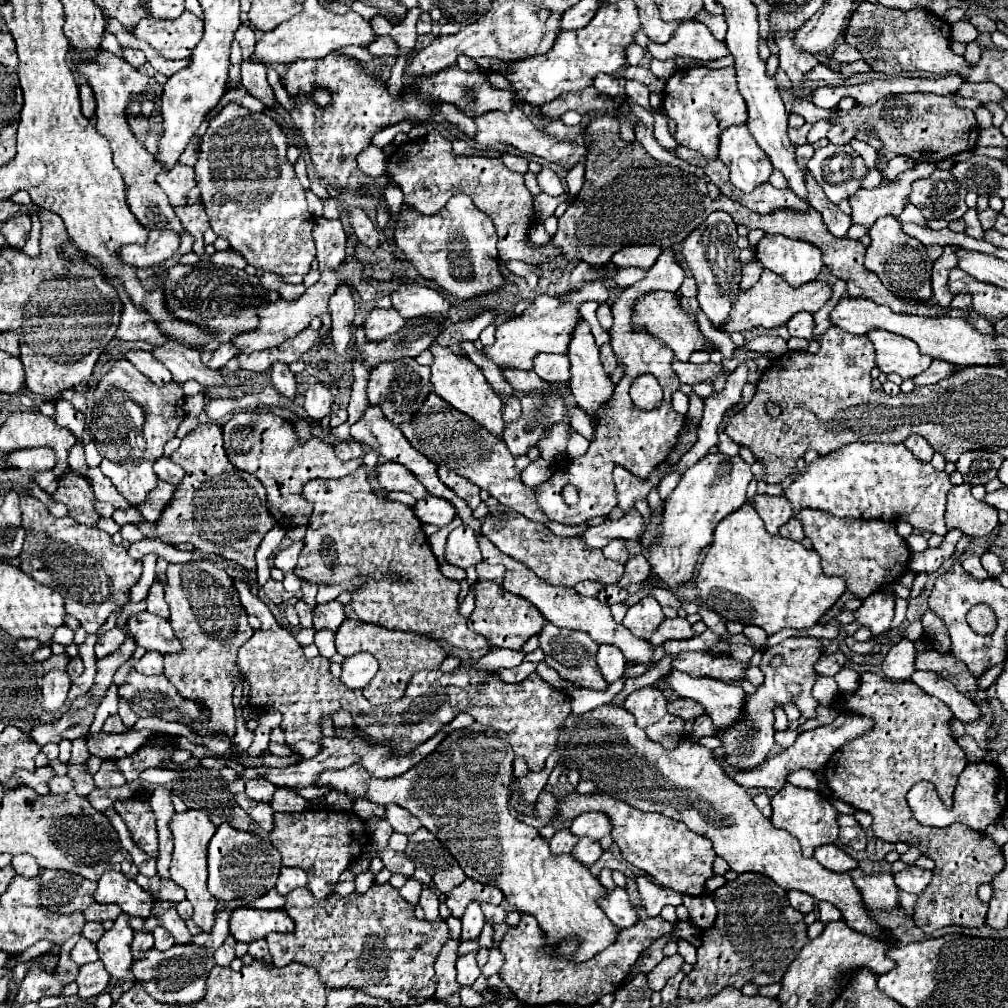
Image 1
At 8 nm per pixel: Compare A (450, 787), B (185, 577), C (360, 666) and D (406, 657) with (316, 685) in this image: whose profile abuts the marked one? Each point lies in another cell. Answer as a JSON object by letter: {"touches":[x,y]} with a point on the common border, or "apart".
{"A":{"touches":[505,733]},"B":{"touches":[236,655]},"C":{"touches":[347,685]},"D":{"touches":[404,691]}}

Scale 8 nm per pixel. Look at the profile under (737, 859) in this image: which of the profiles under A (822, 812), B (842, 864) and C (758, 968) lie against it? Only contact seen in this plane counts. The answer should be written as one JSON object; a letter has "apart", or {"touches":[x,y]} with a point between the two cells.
{"A":{"touches":[793,837]},"B":{"touches":[827,868]},"C":{"touches":[766,876]}}

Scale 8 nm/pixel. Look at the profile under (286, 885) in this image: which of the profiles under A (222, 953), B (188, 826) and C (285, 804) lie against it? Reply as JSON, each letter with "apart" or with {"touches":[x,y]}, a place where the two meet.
{"A":"apart","B":"apart","C":"apart"}

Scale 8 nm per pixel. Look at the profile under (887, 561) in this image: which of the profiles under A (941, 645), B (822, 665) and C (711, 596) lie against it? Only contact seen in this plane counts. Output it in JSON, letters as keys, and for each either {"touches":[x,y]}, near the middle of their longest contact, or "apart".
{"A":"apart","B":"apart","C":{"touches":[823,570]}}

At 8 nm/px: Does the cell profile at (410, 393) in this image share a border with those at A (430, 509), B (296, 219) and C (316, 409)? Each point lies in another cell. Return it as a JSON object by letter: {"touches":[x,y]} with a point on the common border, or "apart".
{"A":"apart","B":"apart","C":"apart"}

